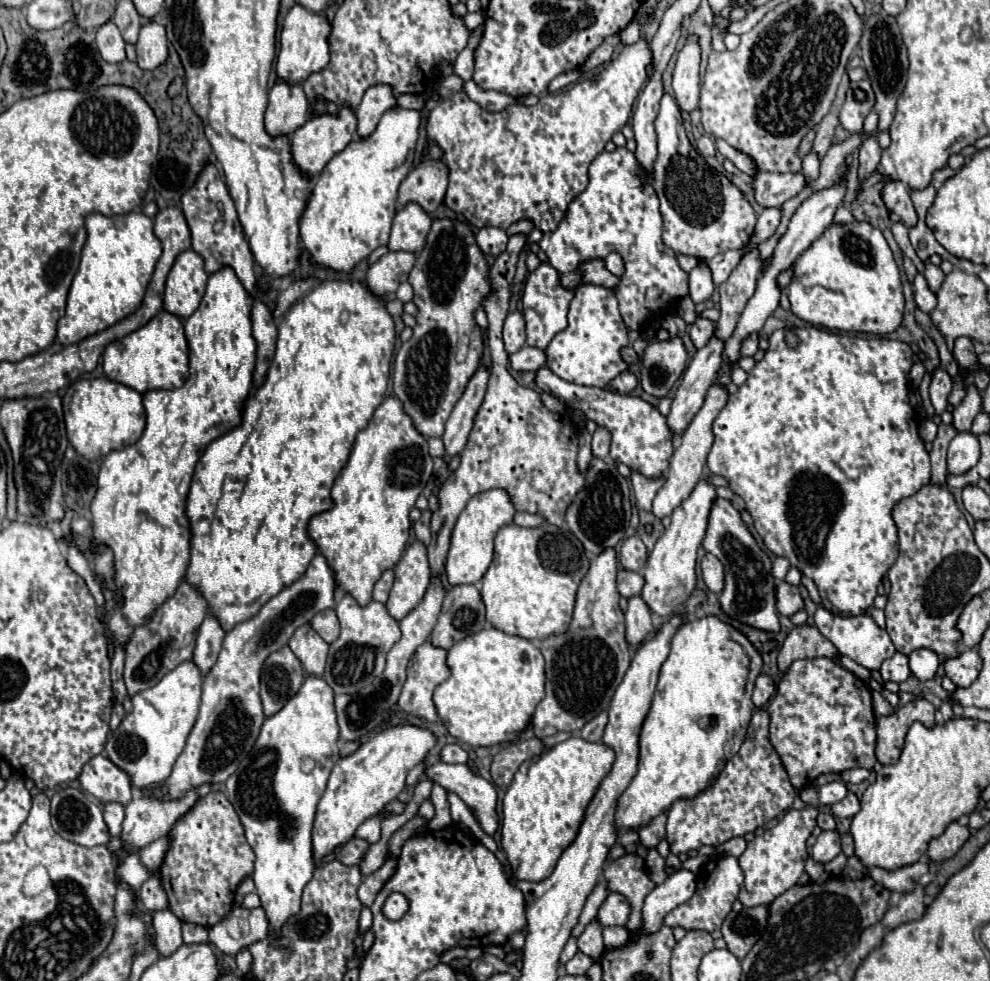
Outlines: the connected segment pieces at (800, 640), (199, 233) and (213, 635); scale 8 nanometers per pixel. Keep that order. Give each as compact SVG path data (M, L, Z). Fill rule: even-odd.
M809 624L803 626L795 626L779 652L779 672L785 674L789 670L789 666L795 660L807 660L807 658L819 658L819 656L827 656L827 658L835 658L837 648L815 628Z
M211 164L211 168L203 168L203 176L199 176L199 180L195 182L195 188L189 188L185 194L183 194L183 214L187 218L187 224L189 224L189 230L191 230L191 238L193 238L193 250L199 252L205 260L205 270L209 274L215 274L219 272L221 268L227 268L231 266L239 278L239 282L243 284L243 288L249 292L249 296L255 294L255 284L257 284L257 278L255 278L255 272L253 272L253 254L251 254L251 248L245 240L245 232L239 224L239 218L237 218L237 210L235 210L235 204L229 196L229 190L225 186L225 182L221 180L217 168ZM217 204L223 204L223 212L217 208ZM223 218L223 228L221 232L213 232L213 224Z
M207 614L207 618L203 620L203 624L199 628L197 646L195 646L195 654L193 654L193 664L199 668L203 678L213 668L215 656L219 656L223 636L225 636L225 632L219 626L219 622L211 614Z

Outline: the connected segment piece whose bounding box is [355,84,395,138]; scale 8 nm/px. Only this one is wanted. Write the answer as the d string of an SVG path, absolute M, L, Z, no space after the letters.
M385 84L371 86L365 92L359 108L355 110L357 138L367 138L377 128L383 112L387 112L393 106L395 106L395 98L391 96L391 88L387 88Z

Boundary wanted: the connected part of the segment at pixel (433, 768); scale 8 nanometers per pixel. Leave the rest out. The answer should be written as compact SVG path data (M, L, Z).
M429 764L425 768L425 776L441 784L447 792L455 792L469 808L475 810L475 818L481 824L481 828L489 836L493 836L493 832L497 830L497 792L491 782L473 774L467 768L467 764Z

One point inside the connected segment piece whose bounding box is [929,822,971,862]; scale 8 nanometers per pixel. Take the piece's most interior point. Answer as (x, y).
(944, 846)

